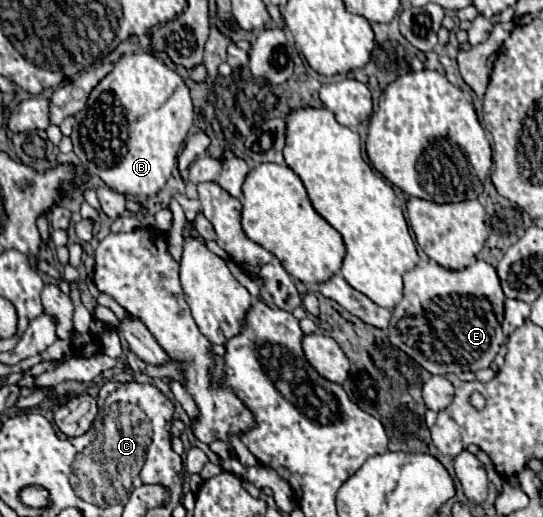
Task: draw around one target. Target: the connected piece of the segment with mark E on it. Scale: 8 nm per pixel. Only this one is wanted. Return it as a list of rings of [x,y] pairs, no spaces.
[[[431,260],[423,268],[409,270],[403,280],[403,300],[395,306],[389,324],[391,344],[431,374],[487,368],[505,340],[501,324],[493,314],[493,300],[505,300],[495,268],[485,260],[477,260],[463,270],[449,270]]]

